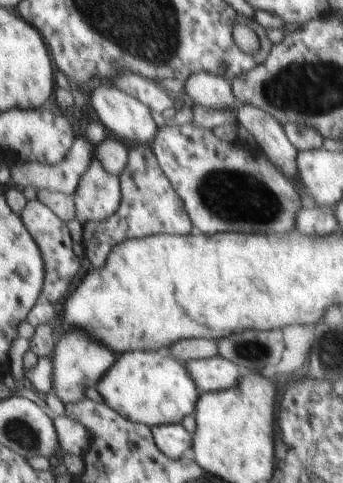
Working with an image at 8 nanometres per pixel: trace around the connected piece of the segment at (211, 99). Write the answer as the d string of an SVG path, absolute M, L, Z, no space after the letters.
M199 72L188 78L183 87L194 105L217 111L232 111L235 96L230 92L230 82L220 78L220 75Z

